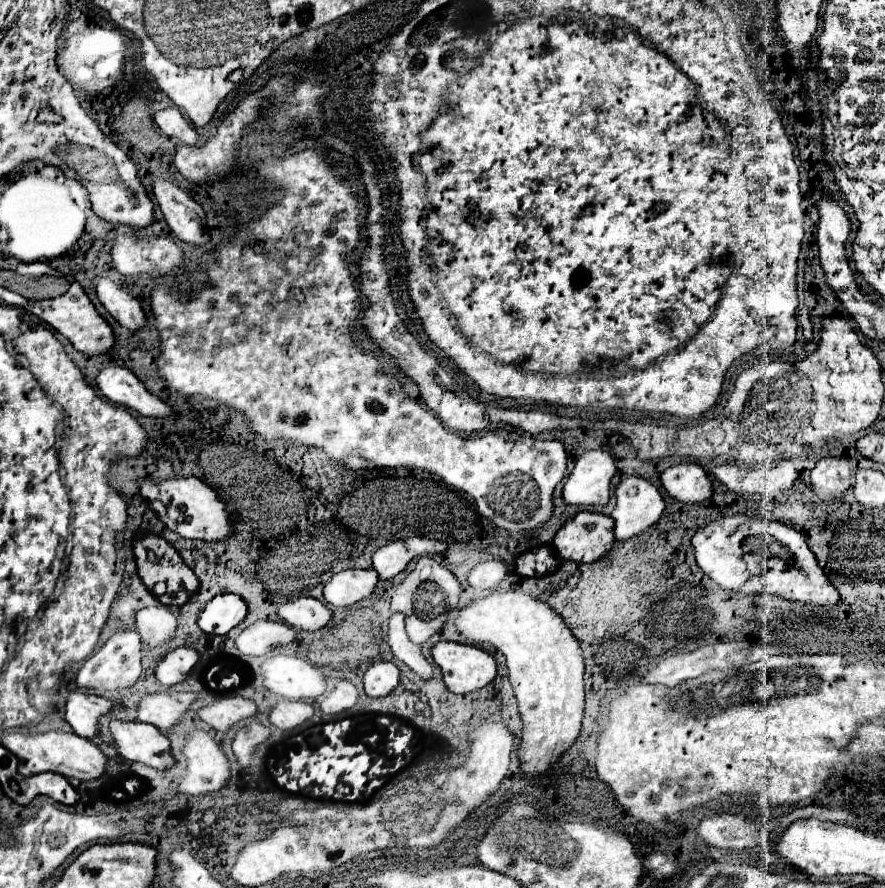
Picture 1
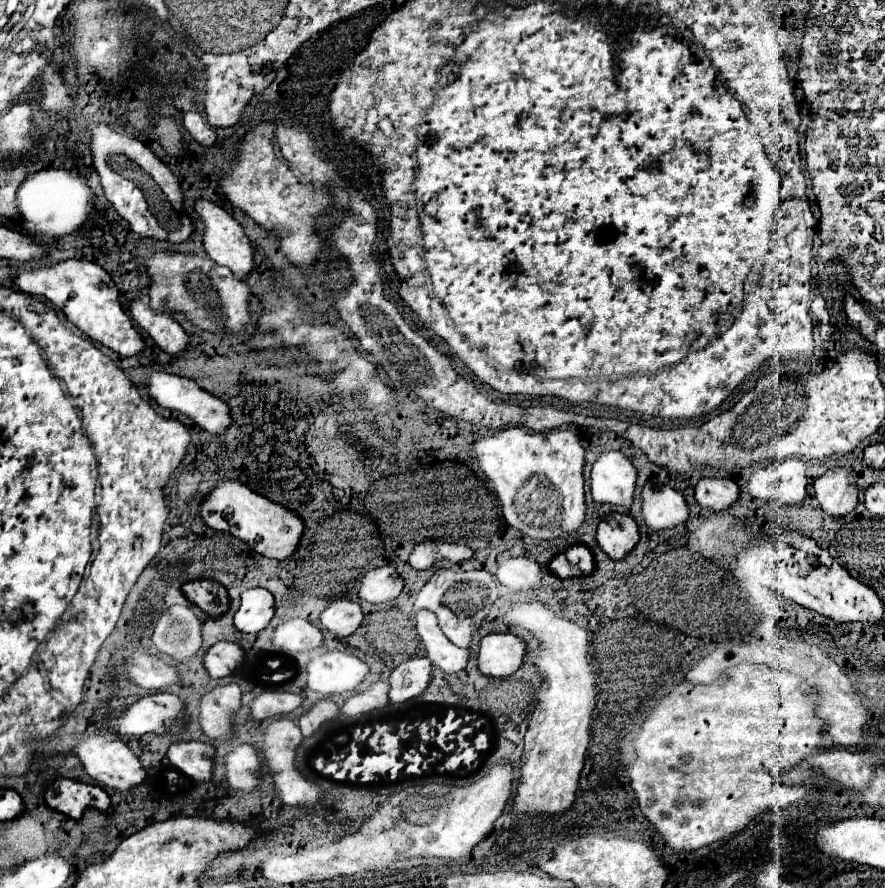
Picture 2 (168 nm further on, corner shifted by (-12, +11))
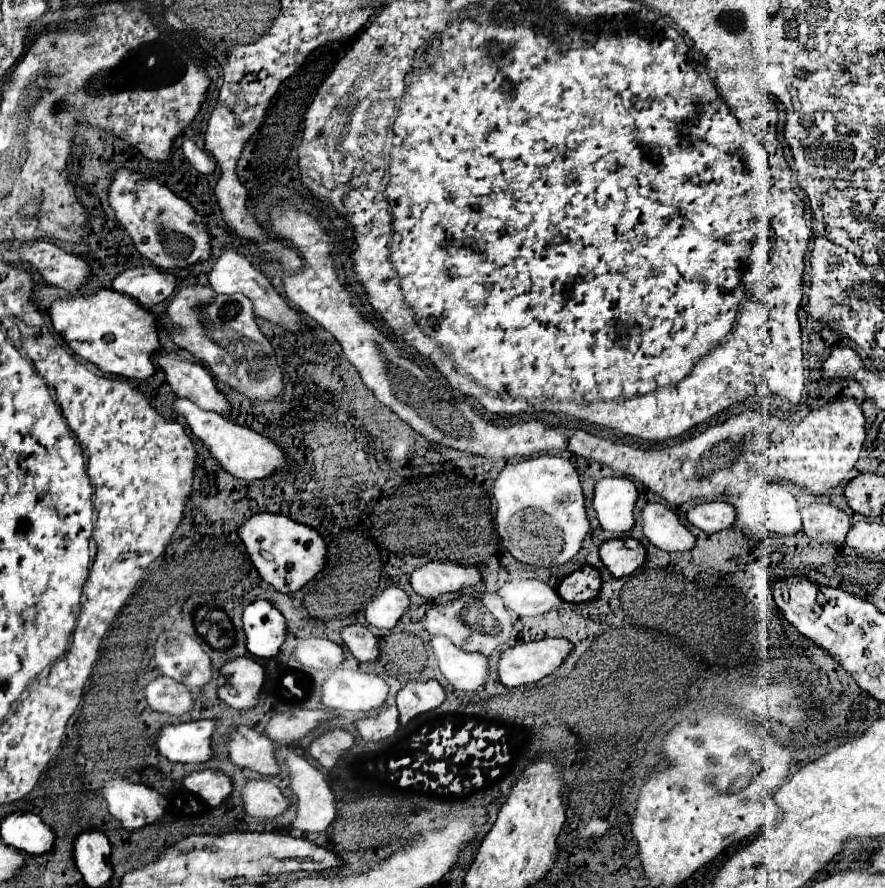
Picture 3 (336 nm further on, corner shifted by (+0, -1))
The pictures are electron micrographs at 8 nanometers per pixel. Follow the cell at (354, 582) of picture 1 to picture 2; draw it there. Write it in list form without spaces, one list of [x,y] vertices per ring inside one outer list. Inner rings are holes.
[[[391,565],[367,569],[357,581],[357,597],[365,603],[385,603],[395,599],[403,589],[403,579]]]

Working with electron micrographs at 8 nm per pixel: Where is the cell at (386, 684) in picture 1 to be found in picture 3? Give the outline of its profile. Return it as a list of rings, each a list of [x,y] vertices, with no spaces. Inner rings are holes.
[[[417,681],[417,683],[405,685],[397,693],[397,707],[401,713],[399,723],[407,725],[413,717],[427,713],[431,709],[437,709],[439,705],[443,705],[445,697],[447,697],[447,691],[437,681]]]

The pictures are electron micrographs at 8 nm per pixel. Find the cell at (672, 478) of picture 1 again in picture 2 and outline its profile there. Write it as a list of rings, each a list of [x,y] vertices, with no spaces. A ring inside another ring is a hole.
[[[703,477],[695,485],[695,499],[701,507],[709,507],[715,511],[727,509],[739,497],[739,487],[731,479],[723,477]]]

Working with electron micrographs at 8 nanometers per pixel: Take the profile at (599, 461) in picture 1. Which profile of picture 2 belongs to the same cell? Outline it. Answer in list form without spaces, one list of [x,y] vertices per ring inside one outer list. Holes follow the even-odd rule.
[[[621,451],[601,453],[591,469],[593,501],[611,505],[631,505],[637,469]]]

